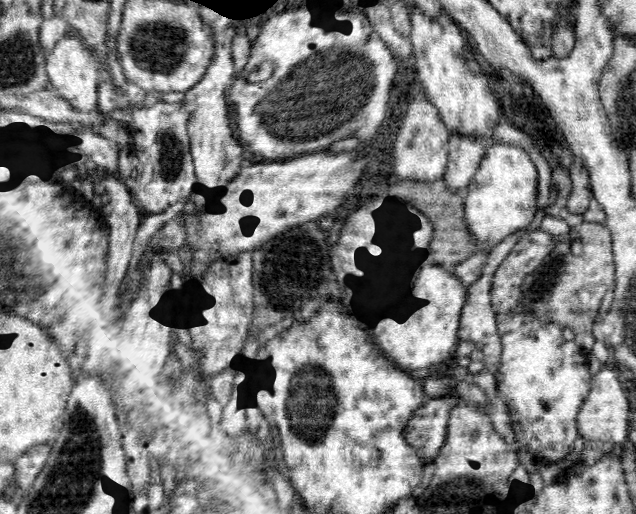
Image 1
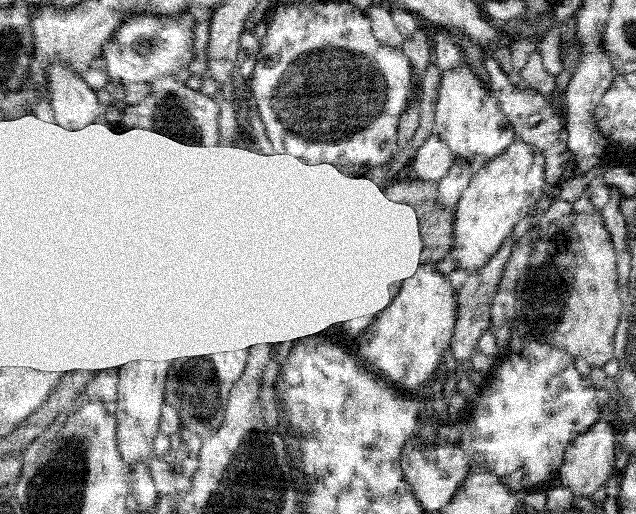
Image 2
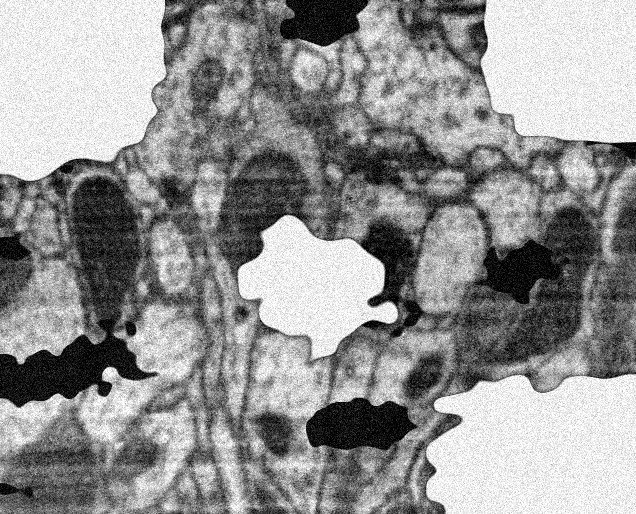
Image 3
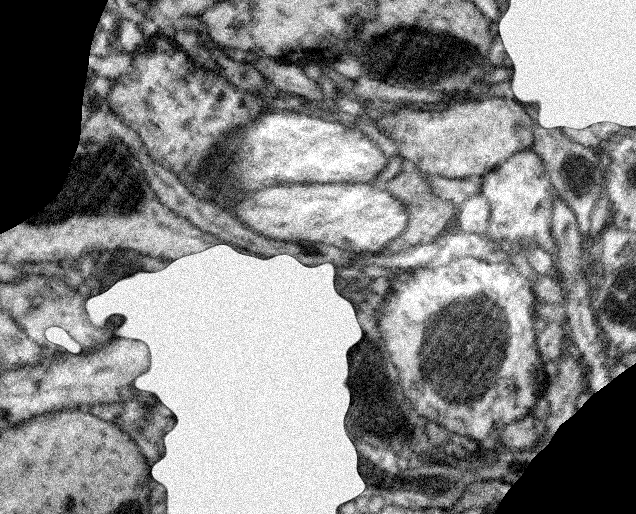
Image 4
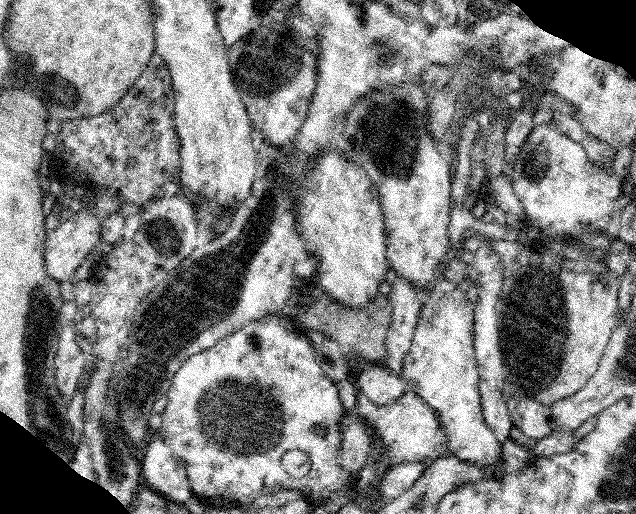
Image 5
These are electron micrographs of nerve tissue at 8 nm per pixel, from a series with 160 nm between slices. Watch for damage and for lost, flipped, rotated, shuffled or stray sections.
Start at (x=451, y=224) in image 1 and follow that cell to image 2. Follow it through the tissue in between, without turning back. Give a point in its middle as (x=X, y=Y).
(x=416, y=202)

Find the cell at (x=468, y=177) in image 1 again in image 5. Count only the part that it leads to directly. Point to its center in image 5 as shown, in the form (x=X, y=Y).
(x=406, y=308)

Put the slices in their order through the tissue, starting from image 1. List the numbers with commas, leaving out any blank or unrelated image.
1, 2, 4, 5, 3

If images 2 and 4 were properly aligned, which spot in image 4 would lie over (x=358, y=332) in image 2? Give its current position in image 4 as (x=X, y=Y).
(x=283, y=182)

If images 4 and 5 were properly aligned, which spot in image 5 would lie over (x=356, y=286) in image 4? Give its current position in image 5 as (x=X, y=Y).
(x=284, y=287)

